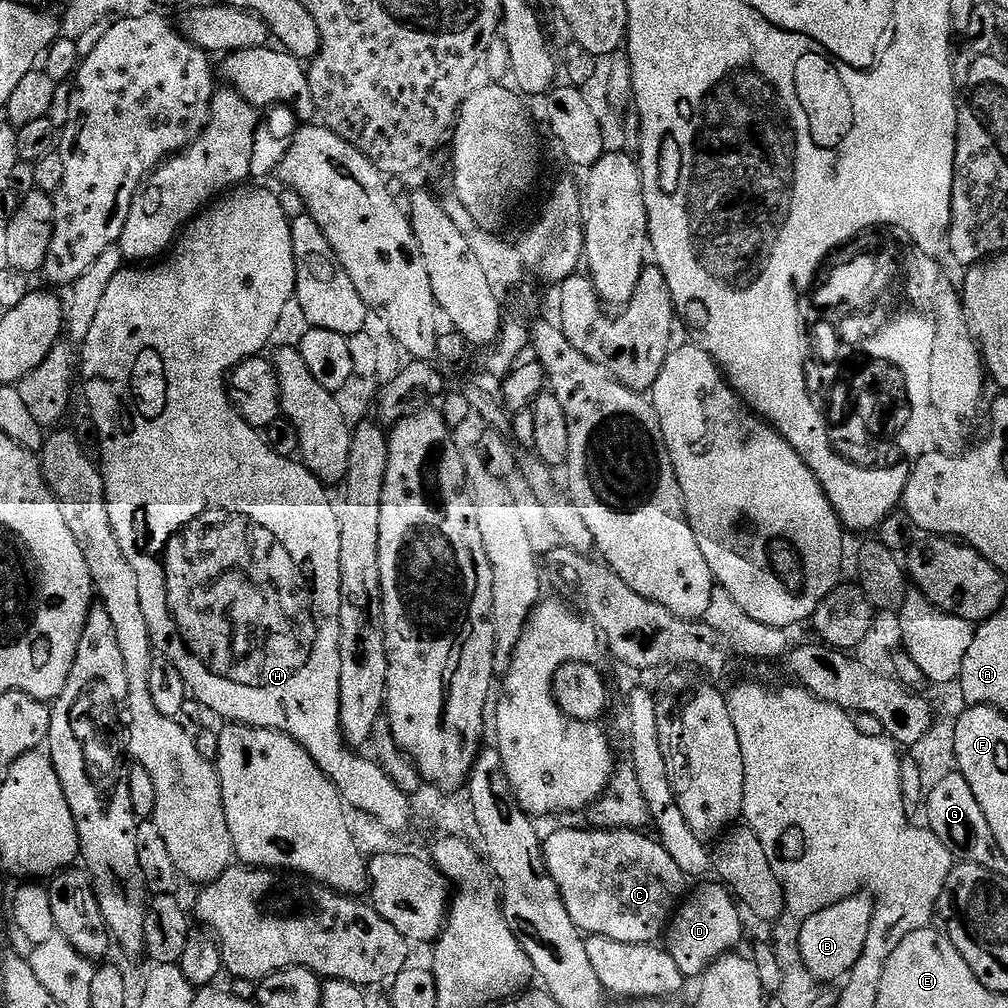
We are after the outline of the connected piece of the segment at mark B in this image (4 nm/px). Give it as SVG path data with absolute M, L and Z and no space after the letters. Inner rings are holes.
M857 894L830 906L826 910L822 910L821 913L814 914L801 923L800 953L802 954L802 962L806 966L806 970L810 970L810 974L815 980L821 982L836 982L832 980L837 980L837 982L840 982L847 977L866 946L866 934L870 934L870 922L875 909L876 905L872 903L871 896Z

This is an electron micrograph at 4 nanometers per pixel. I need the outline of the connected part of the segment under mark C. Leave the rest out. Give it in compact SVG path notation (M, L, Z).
M581 826L560 828L543 837L544 861L550 870L550 878L554 878L562 894L562 902L566 902L566 910L581 933L605 936L614 942L627 944L651 944L659 941L659 936L661 939L665 935L669 920L685 899L690 880L680 869L678 862L674 862L674 858L666 854L659 839L651 835L643 836L644 834L643 831L629 828L593 830Z

